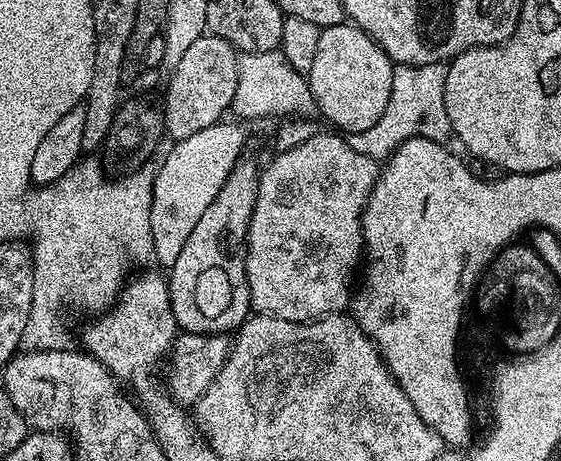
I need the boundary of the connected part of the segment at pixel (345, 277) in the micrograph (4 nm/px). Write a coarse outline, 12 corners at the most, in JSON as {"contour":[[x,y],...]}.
{"contour":[[278,151],[246,234],[250,306],[345,312],[379,160]]}

